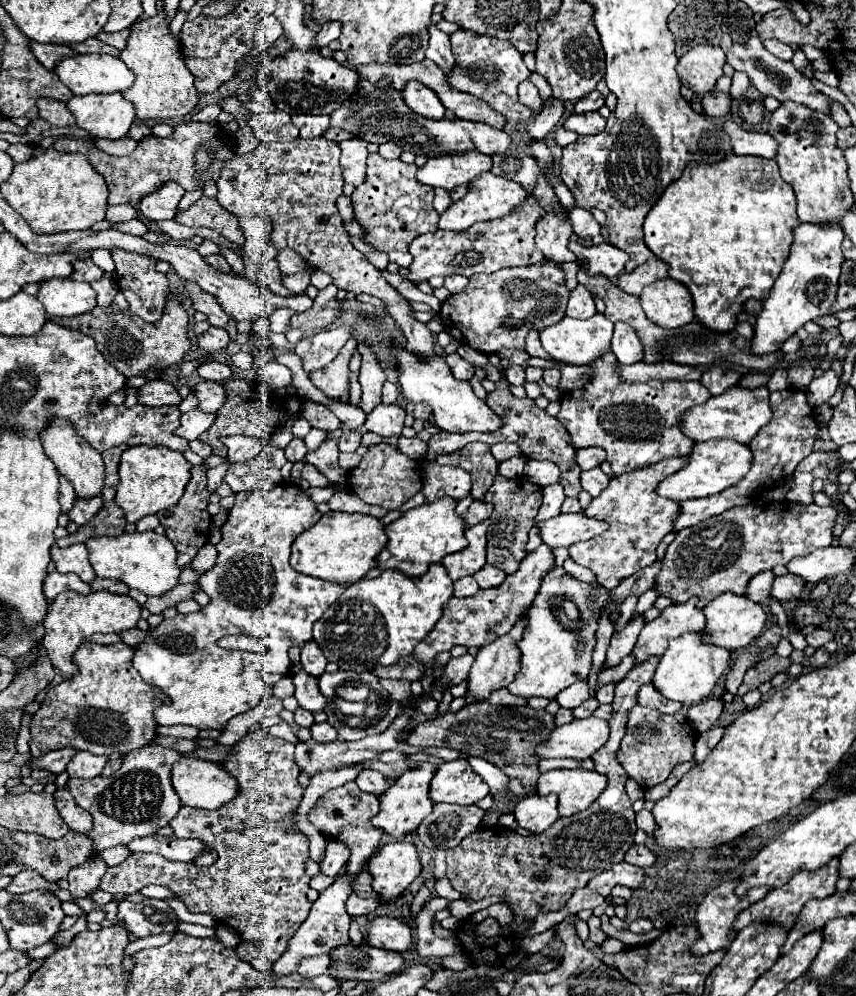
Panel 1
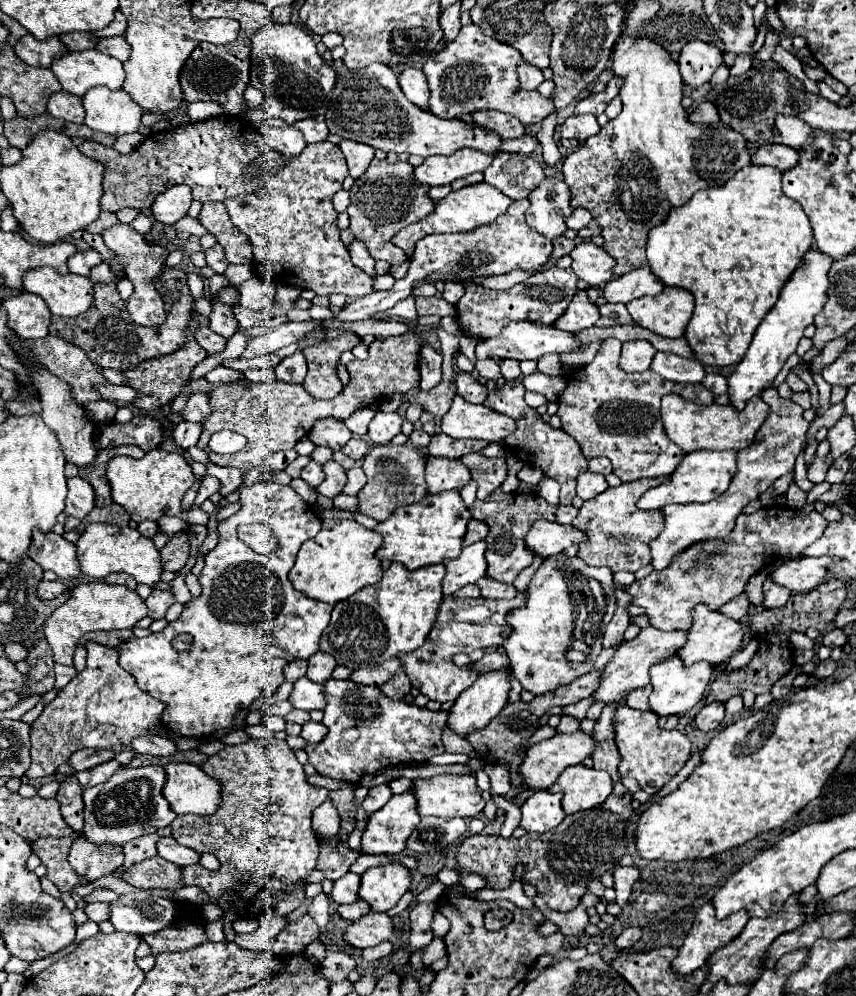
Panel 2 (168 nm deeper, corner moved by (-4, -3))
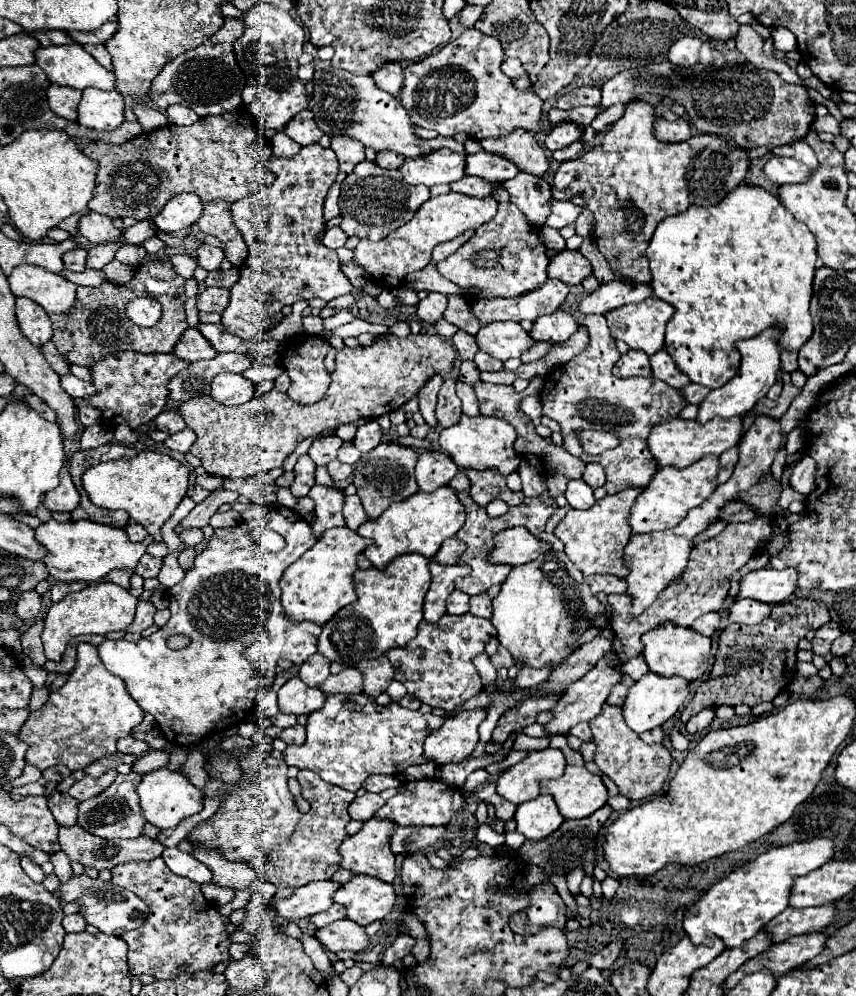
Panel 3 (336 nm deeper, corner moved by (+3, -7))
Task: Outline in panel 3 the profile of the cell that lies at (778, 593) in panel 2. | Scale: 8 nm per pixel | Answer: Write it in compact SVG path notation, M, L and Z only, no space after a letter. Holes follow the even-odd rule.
M736 600L728 610L728 620L734 624L760 624L770 616L768 604L756 604L754 600Z

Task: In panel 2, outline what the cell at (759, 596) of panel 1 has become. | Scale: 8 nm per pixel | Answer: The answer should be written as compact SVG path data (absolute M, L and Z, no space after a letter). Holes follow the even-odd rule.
M743 592L739 598L735 598L735 600L727 602L727 604L725 604L725 608L721 608L721 612L723 612L723 614L727 614L729 618L741 620L741 618L747 614L749 604L751 604L751 602L749 602L749 596Z

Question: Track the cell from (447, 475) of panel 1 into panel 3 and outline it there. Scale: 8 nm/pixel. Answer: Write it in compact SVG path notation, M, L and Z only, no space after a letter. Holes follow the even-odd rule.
M422 452L416 462L416 482L424 492L446 486L456 472L458 466L444 452Z

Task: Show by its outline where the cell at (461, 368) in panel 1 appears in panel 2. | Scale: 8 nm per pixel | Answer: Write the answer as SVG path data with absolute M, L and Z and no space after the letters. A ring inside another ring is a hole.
M457 372L455 376L455 386L457 386L457 392L467 400L467 402L473 402L473 404L483 404L485 398L487 398L487 388L485 384L475 378L473 374L469 372Z

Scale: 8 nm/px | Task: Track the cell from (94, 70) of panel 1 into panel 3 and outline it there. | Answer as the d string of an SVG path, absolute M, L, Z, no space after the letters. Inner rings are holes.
M80 44L46 46L36 50L36 64L46 72L48 80L58 86L72 86L84 90L88 86L100 90L114 88L114 74L102 68Z

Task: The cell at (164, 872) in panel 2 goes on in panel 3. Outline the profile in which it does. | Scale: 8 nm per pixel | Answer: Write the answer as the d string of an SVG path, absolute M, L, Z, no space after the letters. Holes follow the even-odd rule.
M162 858L118 864L112 868L112 882L134 892L148 906L148 918L144 924L120 936L128 944L126 960L132 976L150 974L156 980L172 980L180 974L182 966L192 974L230 960L230 934L226 932L230 918L222 916L216 906L210 906L200 884L176 876Z

